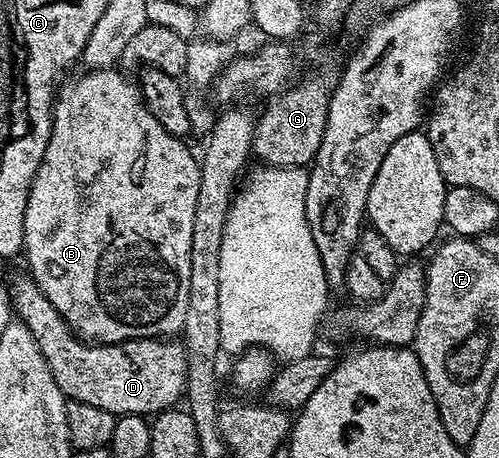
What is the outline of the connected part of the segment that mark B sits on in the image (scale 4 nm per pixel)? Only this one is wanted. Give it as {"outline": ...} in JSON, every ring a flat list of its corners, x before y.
{"outline":[[117,68,108,69,92,69,83,72,83,77,78,77,75,81,67,80,65,84,57,90,56,100,54,102,54,112,50,118,50,138,48,139,48,147,44,151,44,159,40,163,40,167,34,176,34,182,30,188,28,195,28,207,24,211,24,258,30,264,28,269,29,276,40,287,40,291,48,299,48,303,52,303,52,307,56,307,56,311,60,311,60,315,69,323,71,329,78,334,84,341,97,343,99,345,121,345,124,341,135,341,136,339,144,339,145,337,161,337,163,339,173,338,175,335,181,334,184,327,184,315,188,312,188,274,190,273,192,259,192,219,196,215,196,197,199,194,201,167,199,158,194,157,192,150,186,146,187,142,181,137,172,135,168,131,164,131,164,126,158,122,156,115,152,115,152,111,146,106,146,101,142,97,142,90,138,88,133,80,130,81,122,73,117,73]]}

